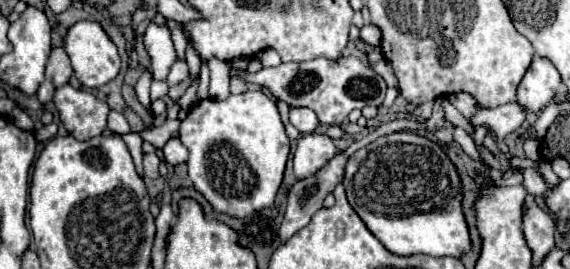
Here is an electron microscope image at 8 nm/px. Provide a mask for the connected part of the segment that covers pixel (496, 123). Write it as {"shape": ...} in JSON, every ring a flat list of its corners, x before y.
{"shape":[[507,103,495,109,479,109,471,117,471,123,491,127,491,131,496,135,499,150,507,160,510,160,511,154,503,139,505,135,521,127,521,123,525,121,525,115,527,113,525,113,525,107,521,107,521,103]]}

